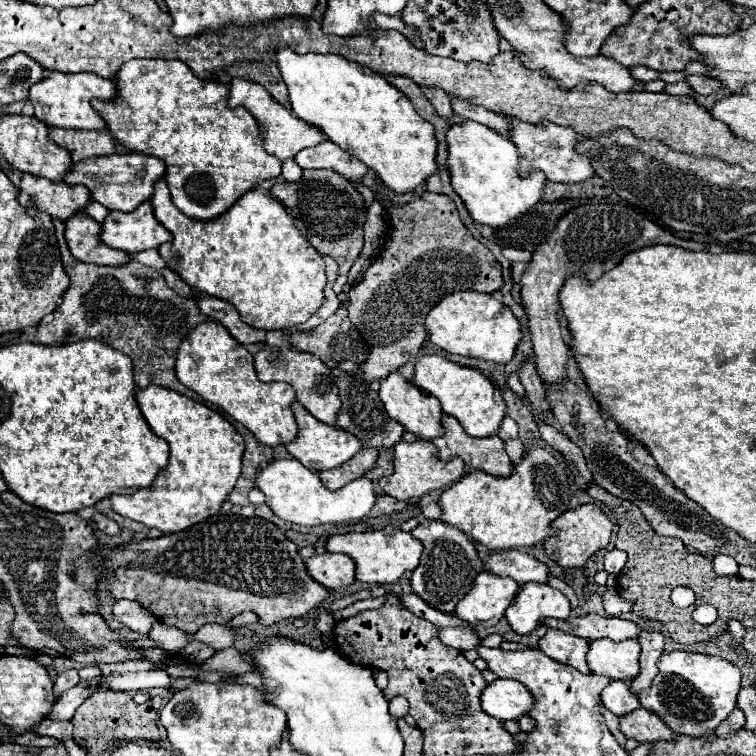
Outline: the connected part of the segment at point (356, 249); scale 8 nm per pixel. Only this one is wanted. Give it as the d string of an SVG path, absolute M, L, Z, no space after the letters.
M304 170L304 176L296 184L274 184L270 194L286 206L286 212L302 220L308 230L308 242L322 255L332 256L338 262L338 276L332 290L340 294L344 290L348 272L364 246L364 214L366 202L352 182L334 170Z

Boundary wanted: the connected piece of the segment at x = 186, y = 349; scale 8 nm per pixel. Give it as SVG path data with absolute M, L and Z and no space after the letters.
M208 320L188 332L178 348L176 376L186 388L244 424L264 446L286 444L296 434L296 420L290 410L296 398L294 388L286 382L260 382L254 370L254 356L218 322Z

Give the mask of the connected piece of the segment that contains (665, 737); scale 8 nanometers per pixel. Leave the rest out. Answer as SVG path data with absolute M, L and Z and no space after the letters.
M638 708L632 712L632 716L622 716L620 720L620 730L640 742L640 744L656 744L656 742L672 742L676 740L676 734L662 724L658 716L648 712L646 708Z

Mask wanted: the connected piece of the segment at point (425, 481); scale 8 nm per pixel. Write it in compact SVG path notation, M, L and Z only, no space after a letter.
M400 440L394 446L394 474L380 478L378 486L388 496L408 502L410 498L420 498L436 488L446 488L464 476L466 466L464 466L462 458L450 458L448 462L442 462L438 456L434 456L434 452L436 452L436 448L428 440L414 440L414 442Z

